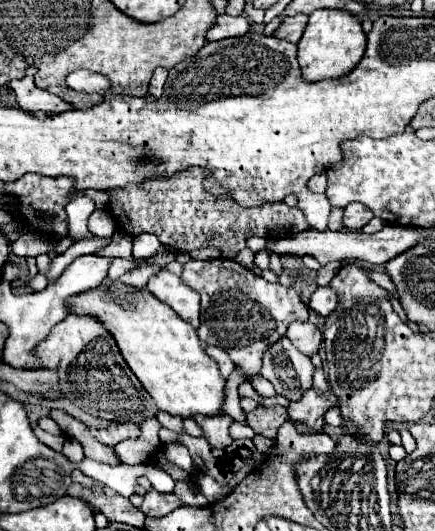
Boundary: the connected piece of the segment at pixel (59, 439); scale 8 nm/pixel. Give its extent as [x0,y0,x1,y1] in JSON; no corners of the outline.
[33,426,64,452]

